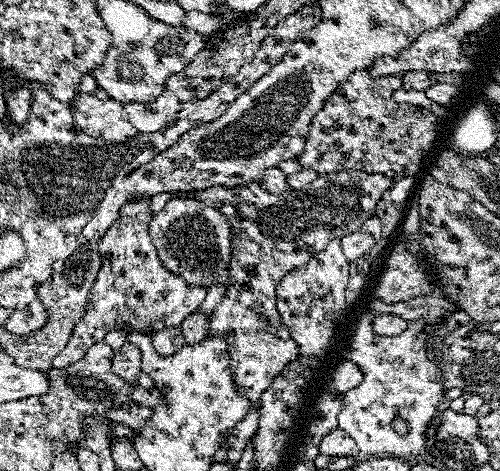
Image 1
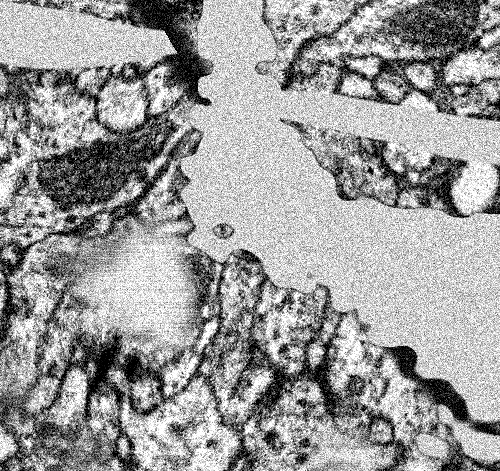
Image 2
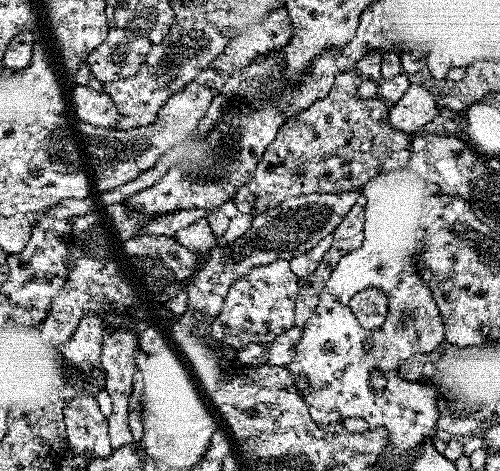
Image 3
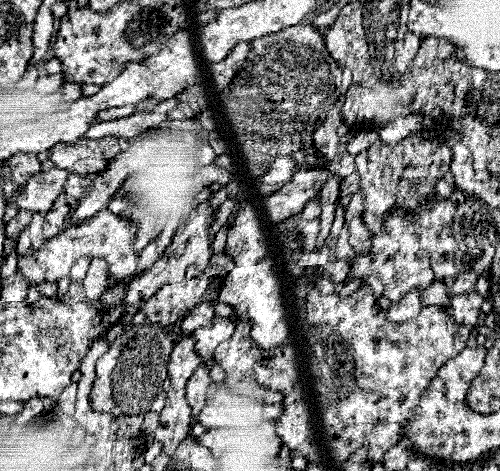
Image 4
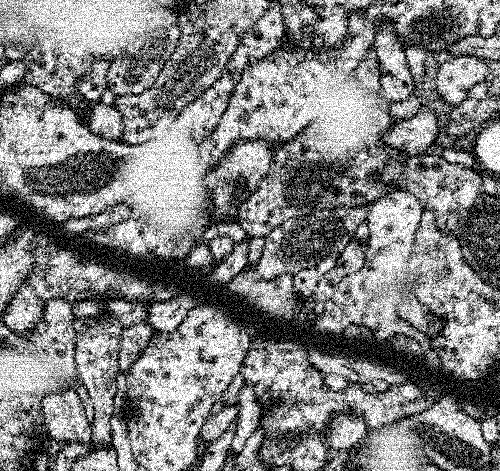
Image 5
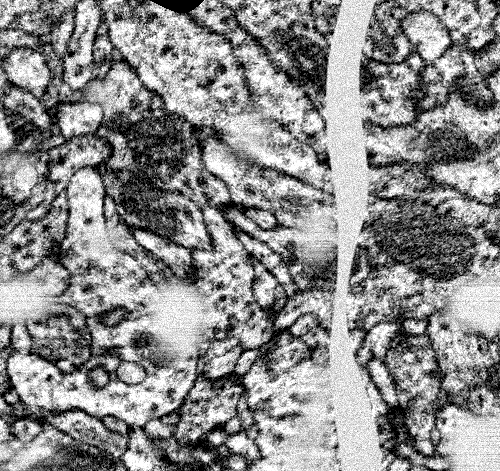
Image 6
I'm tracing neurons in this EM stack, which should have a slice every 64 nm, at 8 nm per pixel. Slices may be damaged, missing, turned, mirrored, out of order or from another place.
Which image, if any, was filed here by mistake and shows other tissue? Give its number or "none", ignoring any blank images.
4

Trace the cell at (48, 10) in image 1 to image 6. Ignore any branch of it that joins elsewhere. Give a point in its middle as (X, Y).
(468, 16)

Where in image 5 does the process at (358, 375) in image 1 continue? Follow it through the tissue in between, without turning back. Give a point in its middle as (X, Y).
(373, 387)

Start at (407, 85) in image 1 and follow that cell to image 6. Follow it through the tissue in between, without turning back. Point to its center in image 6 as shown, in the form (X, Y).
(101, 51)

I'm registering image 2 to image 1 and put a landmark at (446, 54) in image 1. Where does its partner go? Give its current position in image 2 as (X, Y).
(384, 32)

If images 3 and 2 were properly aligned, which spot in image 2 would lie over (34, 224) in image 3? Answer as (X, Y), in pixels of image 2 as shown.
(32, 247)

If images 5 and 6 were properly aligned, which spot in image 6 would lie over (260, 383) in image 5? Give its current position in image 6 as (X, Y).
(217, 422)

